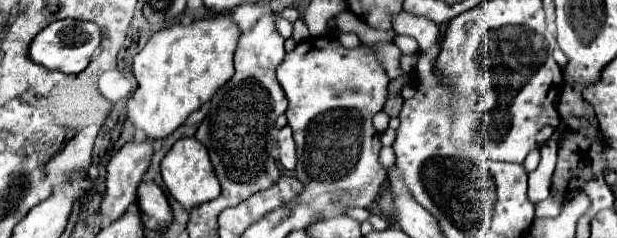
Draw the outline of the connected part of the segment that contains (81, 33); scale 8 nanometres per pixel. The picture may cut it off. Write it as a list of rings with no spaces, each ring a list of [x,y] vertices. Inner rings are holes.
[[[57,20],[49,24],[45,30],[41,30],[29,48],[29,58],[49,70],[65,72],[65,74],[79,74],[87,68],[93,54],[101,46],[101,30],[95,26],[95,22],[83,22],[83,20]]]

